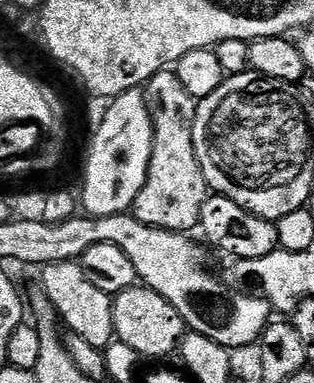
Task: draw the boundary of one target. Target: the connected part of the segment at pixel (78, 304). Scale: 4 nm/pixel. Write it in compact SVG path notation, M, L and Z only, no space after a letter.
M78 261L58 262L42 267L43 286L42 293L47 295L47 299L53 304L55 313L62 325L68 331L88 344L93 344L93 348L106 350L107 345L115 338L115 329L113 328L113 301L112 295L101 292L89 281L89 276L85 276L82 265Z

